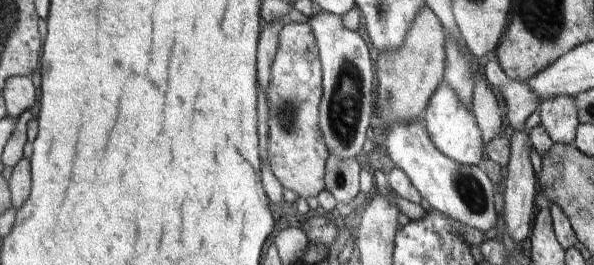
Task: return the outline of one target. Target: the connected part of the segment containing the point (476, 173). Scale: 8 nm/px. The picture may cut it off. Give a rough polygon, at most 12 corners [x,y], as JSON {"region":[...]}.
{"region":[[423,120],[392,124],[385,147],[435,211],[488,232],[495,185],[443,156]]}

